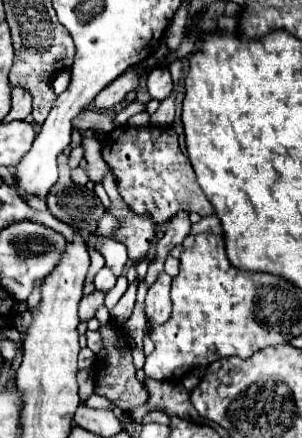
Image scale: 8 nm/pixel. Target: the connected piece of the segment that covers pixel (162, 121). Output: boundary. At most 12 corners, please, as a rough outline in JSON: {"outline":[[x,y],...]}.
{"outline":[[175,94],[159,104],[149,122],[169,126],[175,116]]}

